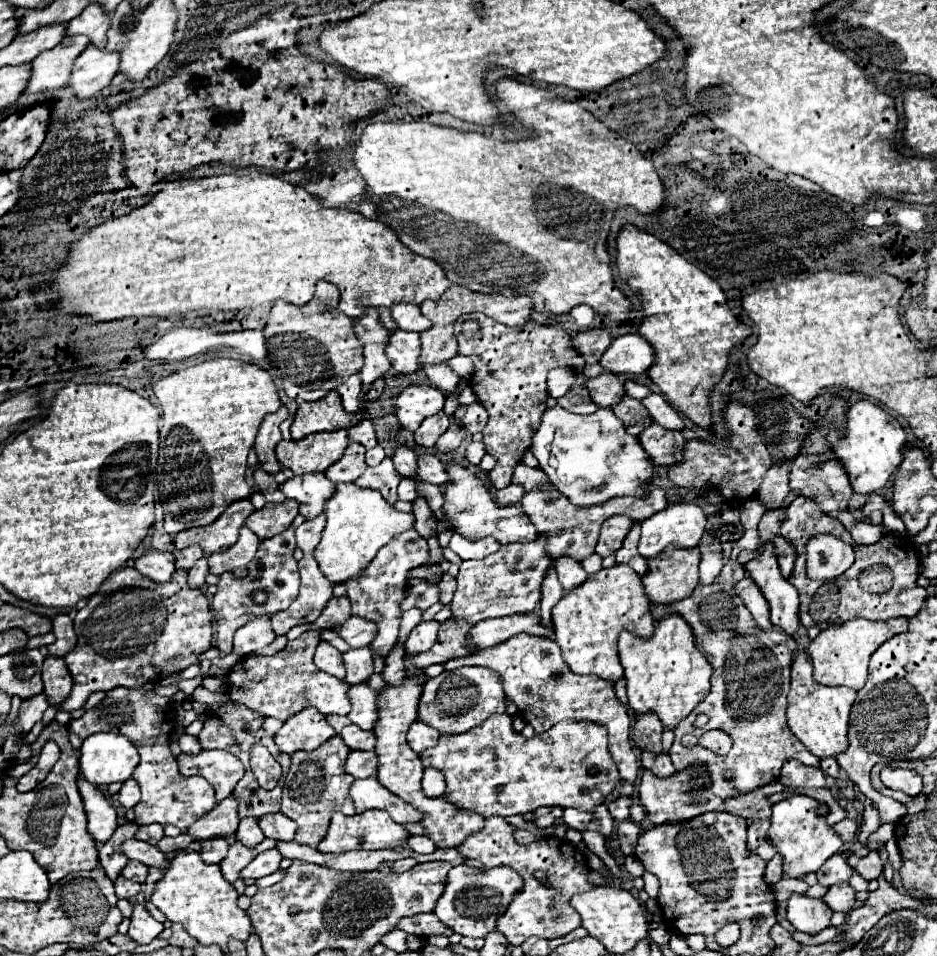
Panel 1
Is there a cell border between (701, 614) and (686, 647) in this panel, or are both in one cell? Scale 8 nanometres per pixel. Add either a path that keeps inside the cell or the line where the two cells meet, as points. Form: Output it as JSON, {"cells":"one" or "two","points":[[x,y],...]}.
{"cells":"two","points":[[655,621],[671,614],[671,611],[677,611],[692,627],[696,646],[698,646],[700,652],[704,654],[713,668],[711,690],[704,699]]}

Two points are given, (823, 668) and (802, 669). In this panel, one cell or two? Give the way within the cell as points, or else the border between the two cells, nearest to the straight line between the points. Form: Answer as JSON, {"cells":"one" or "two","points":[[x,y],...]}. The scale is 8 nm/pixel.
{"cells":"two","points":[[807,651],[813,664],[813,677],[818,684],[831,687],[847,686],[857,691]]}

